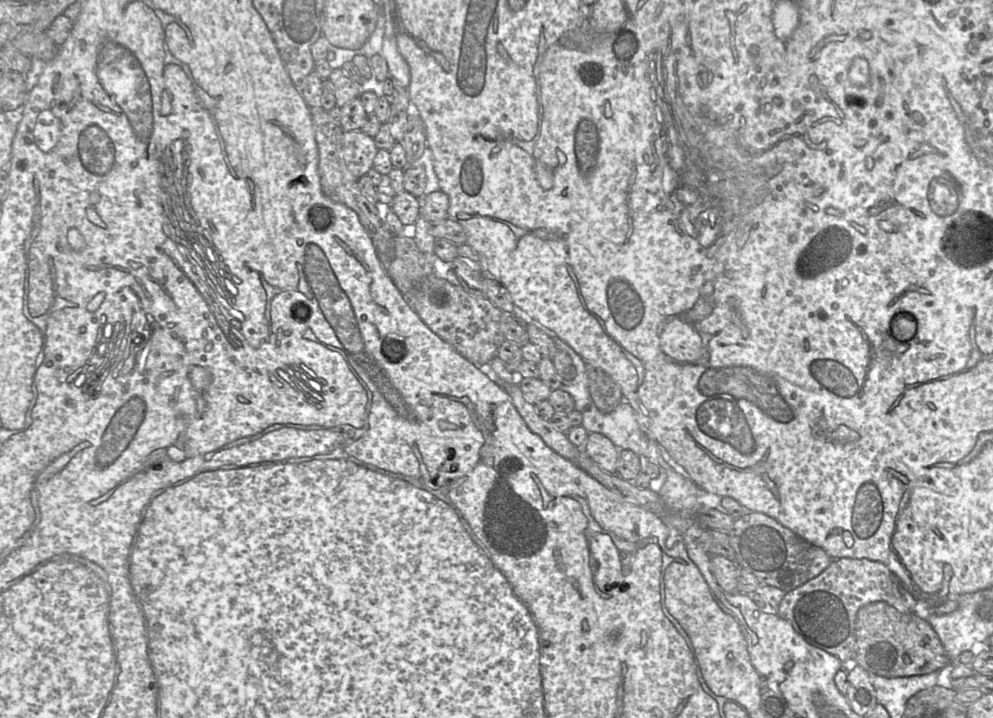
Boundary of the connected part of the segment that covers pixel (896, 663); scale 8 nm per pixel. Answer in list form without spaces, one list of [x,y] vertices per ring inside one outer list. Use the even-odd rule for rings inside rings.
[[[872,602],[860,608],[855,623],[855,640],[854,664],[880,676],[924,675],[951,664],[937,633],[926,619],[916,613],[900,612],[886,602]]]

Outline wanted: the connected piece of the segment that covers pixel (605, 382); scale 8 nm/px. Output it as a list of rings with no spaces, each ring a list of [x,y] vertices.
[[[586,363],[586,376],[591,398],[602,413],[611,413],[624,400],[618,384],[600,368]]]

